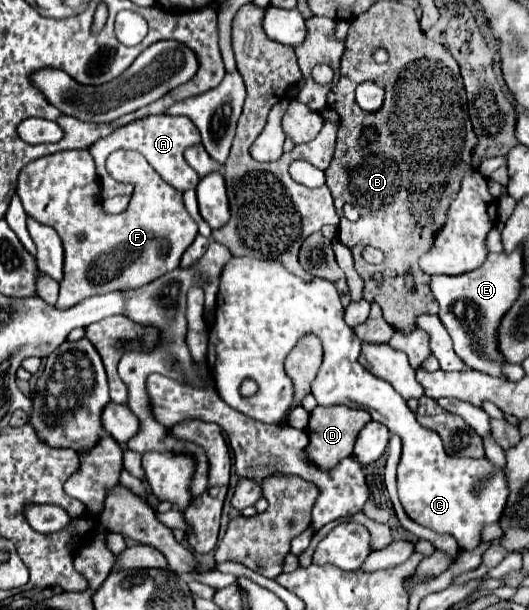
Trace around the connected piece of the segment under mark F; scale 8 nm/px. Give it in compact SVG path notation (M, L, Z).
M64 150L62 154L56 152L30 162L28 166L22 168L18 176L16 194L20 196L28 216L38 220L40 224L52 226L62 238L66 258L64 258L64 278L60 282L60 298L56 302L56 308L72 308L88 296L96 296L112 290L140 288L156 280L158 276L176 270L182 254L198 234L196 222L190 218L190 214L184 208L182 192L176 192L176 188L172 188L156 172L152 172L150 164L146 164L146 194L142 192L134 194L126 210L108 216L102 209L100 180L88 150Z

